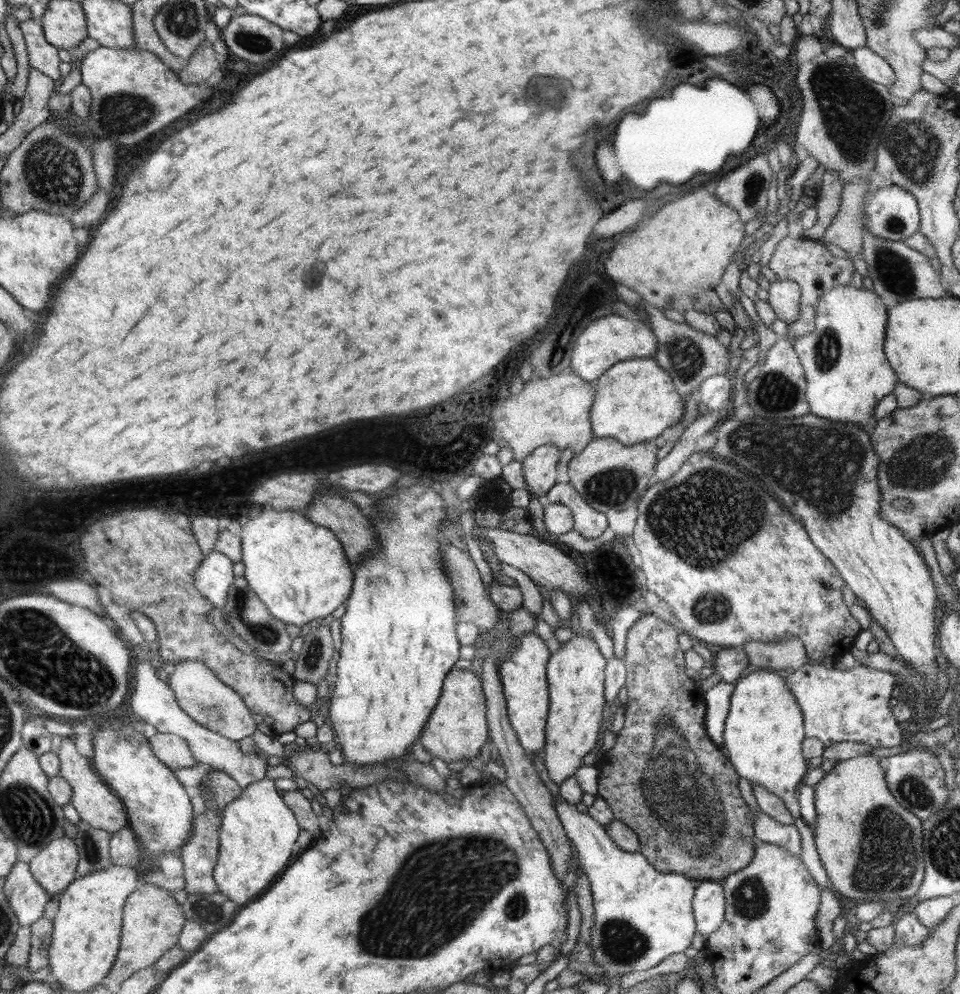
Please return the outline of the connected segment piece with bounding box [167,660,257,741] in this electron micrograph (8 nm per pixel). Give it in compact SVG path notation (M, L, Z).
M183 660L175 664L175 670L168 677L169 688L174 691L177 703L196 723L230 740L240 741L250 737L257 729L252 713L243 698L200 661Z

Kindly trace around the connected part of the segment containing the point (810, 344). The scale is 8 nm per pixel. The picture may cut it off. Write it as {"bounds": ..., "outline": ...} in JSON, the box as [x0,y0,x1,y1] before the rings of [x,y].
{"bounds":[790,286,898,431],"outline":[[[838,286],[820,296],[814,322],[814,333],[790,340],[805,372],[809,414],[857,424],[870,431],[875,422],[872,418],[875,406],[894,391],[898,382],[883,347],[886,305],[874,291]]]}

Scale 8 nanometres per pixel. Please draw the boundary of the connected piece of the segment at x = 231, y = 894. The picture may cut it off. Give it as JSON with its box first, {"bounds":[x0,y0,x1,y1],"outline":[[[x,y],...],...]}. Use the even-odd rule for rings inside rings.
{"bounds":[213,779,301,904],"outline":[[[272,779],[253,782],[223,809],[219,828],[219,855],[213,871],[218,890],[236,904],[258,898],[281,877],[292,858],[301,826],[278,793]]]}

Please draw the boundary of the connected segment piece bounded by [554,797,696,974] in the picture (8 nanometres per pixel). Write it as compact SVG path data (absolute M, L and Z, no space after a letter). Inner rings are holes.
M561 797L554 799L554 809L563 824L572 847L577 852L584 875L591 882L594 922L590 946L593 961L607 974L648 970L664 958L685 952L694 938L695 916L693 880L677 873L660 873L645 861L640 852L626 852L616 846L605 827Z

